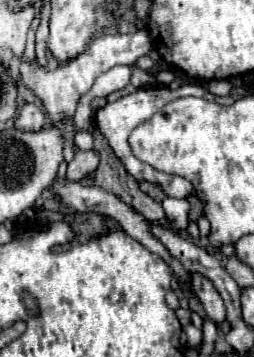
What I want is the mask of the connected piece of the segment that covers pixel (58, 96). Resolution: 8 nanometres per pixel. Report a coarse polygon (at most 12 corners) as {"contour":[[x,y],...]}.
{"contour":[[144,30],[102,34],[68,66],[22,60],[18,82],[66,142],[78,100],[102,72],[148,54]]}

